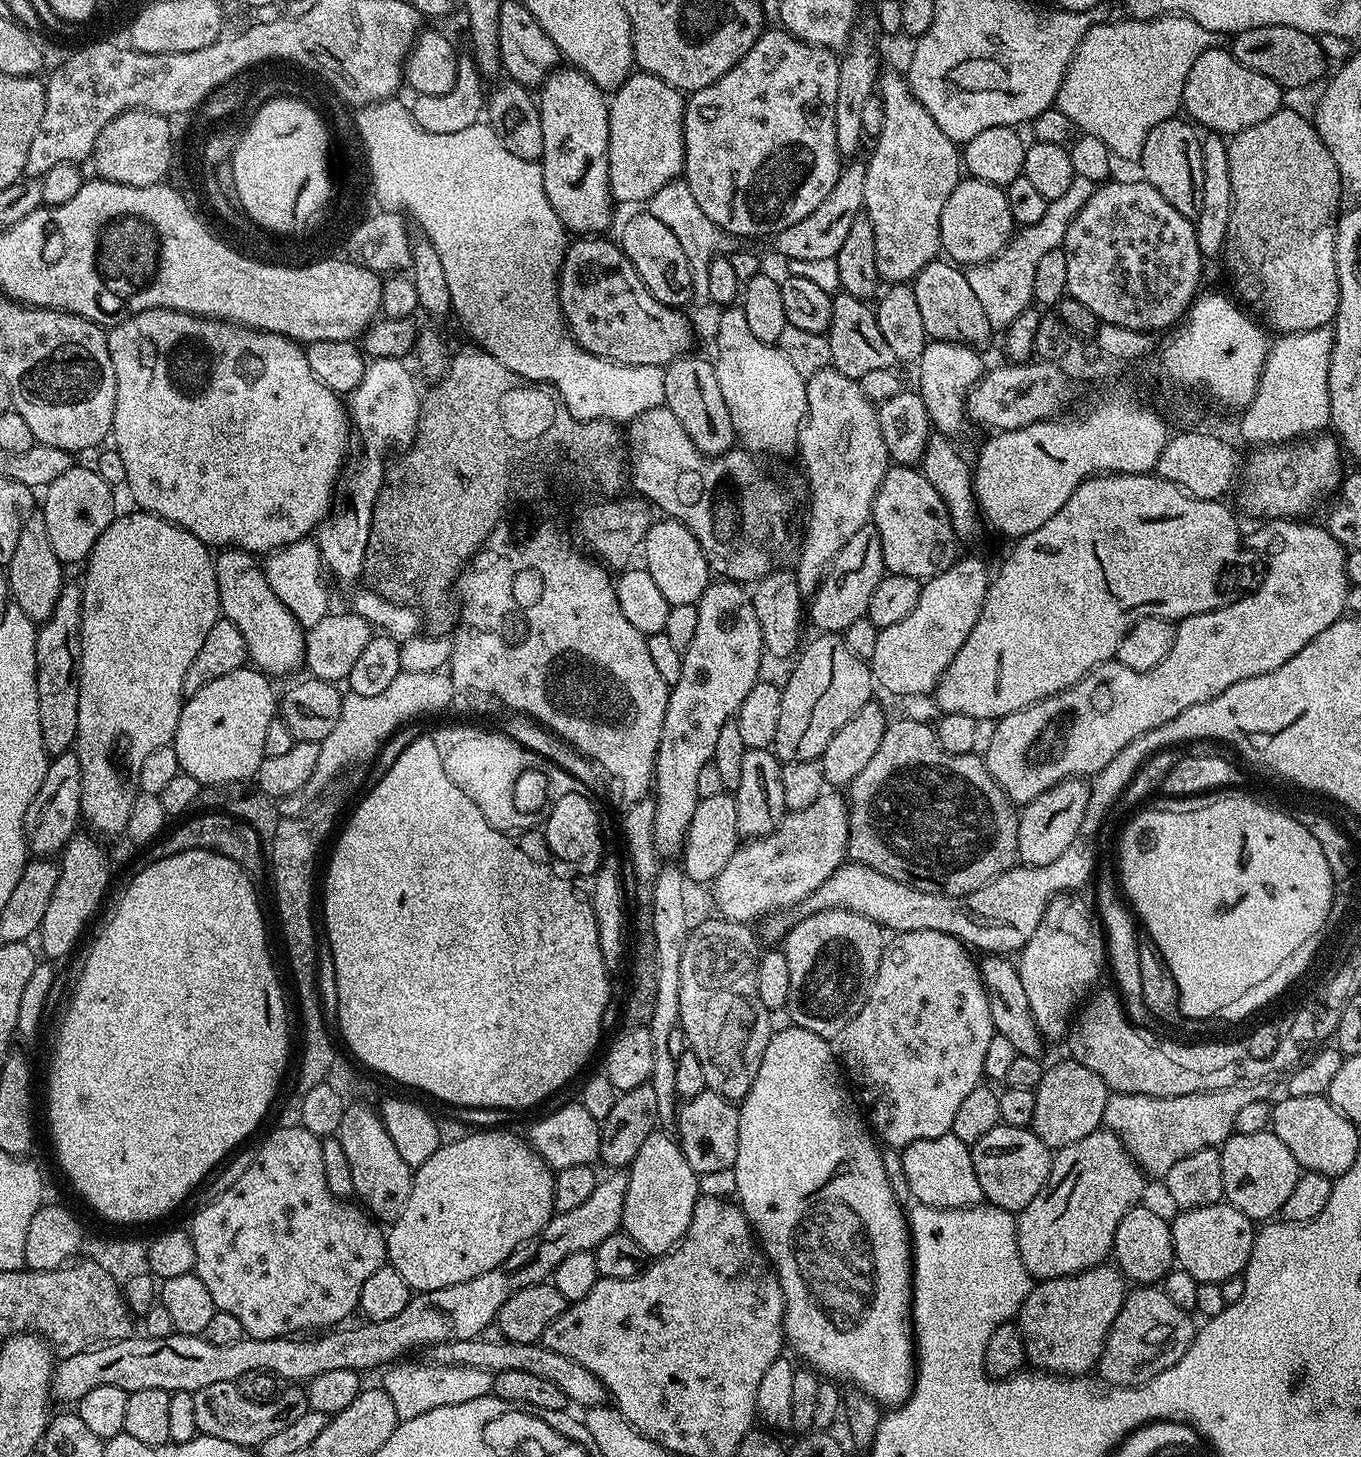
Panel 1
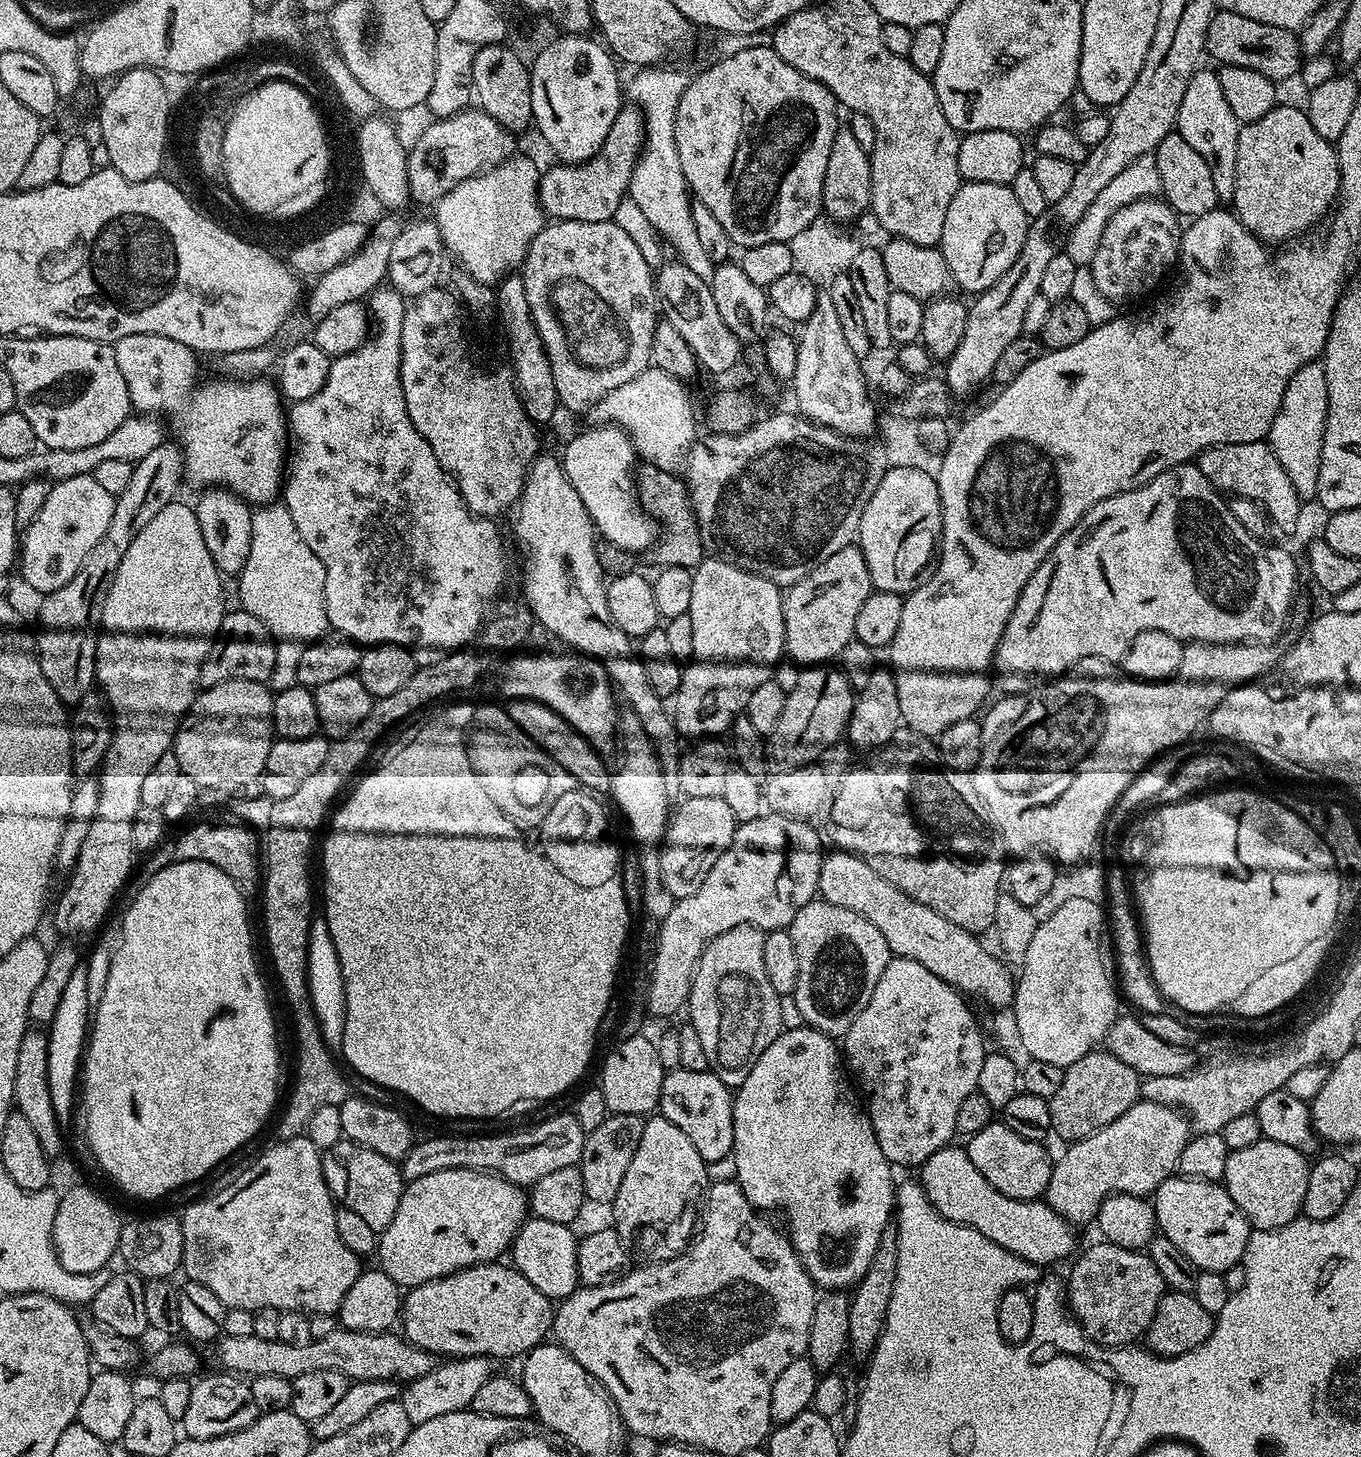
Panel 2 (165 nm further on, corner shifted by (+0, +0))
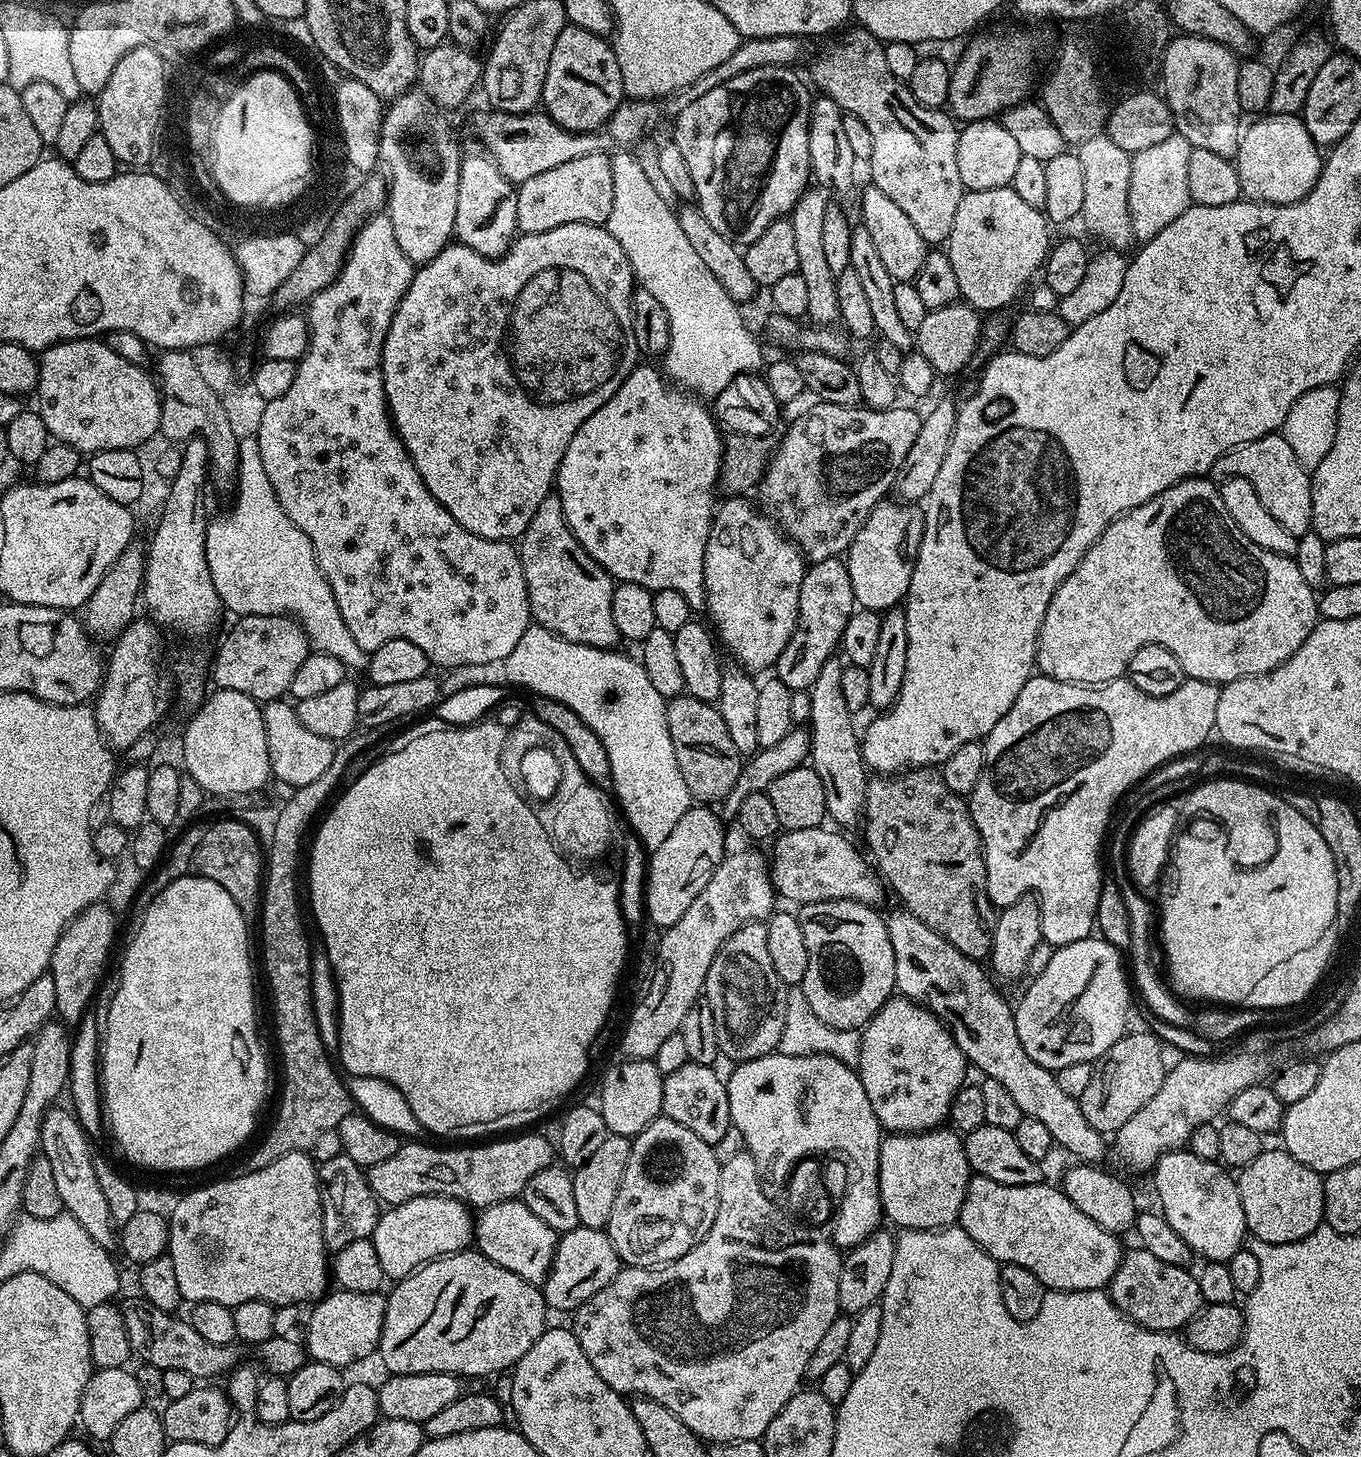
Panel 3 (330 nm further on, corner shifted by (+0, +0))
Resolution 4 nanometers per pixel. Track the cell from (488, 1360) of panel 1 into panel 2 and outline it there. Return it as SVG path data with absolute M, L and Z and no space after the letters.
M337 1326L325 1337L312 1339L308 1344L291 1344L282 1340L271 1341L256 1336L230 1338L221 1335L215 1341L216 1360L221 1369L244 1378L274 1374L278 1378L293 1380L298 1374L307 1374L309 1370L338 1370L349 1381L390 1380L393 1382L411 1382L430 1374L438 1360L433 1353L408 1343L403 1335L395 1331L386 1332L349 1332Z

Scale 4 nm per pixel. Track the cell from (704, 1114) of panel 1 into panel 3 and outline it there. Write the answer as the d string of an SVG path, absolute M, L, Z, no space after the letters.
M691 1062L686 1066L678 1066L674 1074L664 1077L664 1089L662 1090L663 1115L686 1126L686 1130L694 1130L694 1134L698 1134L702 1142L711 1145L718 1143L727 1128L732 1126L728 1085L725 1077L719 1076L716 1070L715 1067L707 1064Z

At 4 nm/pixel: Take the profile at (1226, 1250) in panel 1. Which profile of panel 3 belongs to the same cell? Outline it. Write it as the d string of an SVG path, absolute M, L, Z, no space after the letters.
M1169 1150L1157 1162L1154 1175L1156 1175L1156 1196L1160 1199L1159 1211L1166 1218L1166 1222L1174 1226L1174 1231L1182 1237L1182 1242L1186 1242L1186 1246L1190 1246L1197 1257L1227 1262L1237 1250L1245 1247L1244 1236L1246 1237L1248 1227L1242 1210L1240 1185L1223 1163L1198 1158L1198 1154L1187 1150Z

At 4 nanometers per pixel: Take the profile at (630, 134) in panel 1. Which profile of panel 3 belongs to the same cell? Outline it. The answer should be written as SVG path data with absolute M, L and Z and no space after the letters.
M599 152L586 154L586 158L574 158L574 162L562 162L562 166L554 166L554 170L546 170L542 174L534 174L534 178L526 178L515 189L517 196L517 229L521 233L545 232L567 224L599 224L607 225L612 218L614 206L614 174L612 173L612 156Z

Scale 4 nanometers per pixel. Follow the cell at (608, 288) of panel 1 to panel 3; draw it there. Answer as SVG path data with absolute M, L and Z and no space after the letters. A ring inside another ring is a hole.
M567 224L545 232L517 235L507 252L496 259L484 257L459 242L452 242L433 260L419 265L413 271L410 286L390 322L380 359L388 414L422 482L426 482L426 490L430 490L437 502L470 534L478 534L487 540L519 541L537 513L538 506L553 491L556 471L562 462L562 454L566 454L566 446L570 446L570 438L578 434L582 422L586 422L594 410L601 408L616 393L618 386L622 386L624 379L638 367L642 354L634 342L633 291L634 277L626 250L618 246L618 238L614 238L607 227L599 224ZM460 340L464 340L464 344L472 344L472 348L476 348L476 344L488 344L488 348L492 348L488 356L500 356L500 360L460 360L460 356L484 356L480 348L476 348L476 352L472 352L472 348L464 348L464 352L460 352ZM504 364L519 380L523 387L520 392L492 392L492 380L500 380L500 368L504 368ZM520 400L531 401L534 406L529 416L520 416Z

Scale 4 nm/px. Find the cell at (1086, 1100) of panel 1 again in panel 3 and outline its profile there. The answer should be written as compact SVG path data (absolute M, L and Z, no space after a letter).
M1129 1031L1092 1064L1090 1082L1078 1099L1086 1122L1090 1122L1094 1130L1115 1134L1123 1124L1130 1122L1130 1118L1134 1118L1134 1114L1138 1114L1138 1110L1142 1110L1142 1106L1146 1106L1146 1102L1150 1102L1150 1098L1154 1098L1154 1094L1158 1094L1166 1071L1160 1048L1161 1041L1151 1032Z

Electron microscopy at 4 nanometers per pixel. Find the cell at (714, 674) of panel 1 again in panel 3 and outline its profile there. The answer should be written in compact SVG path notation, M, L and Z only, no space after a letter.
M743 495L725 499L715 509L712 529L706 542L704 555L704 595L707 619L718 637L719 643L728 647L733 661L745 670L771 669L776 659L786 650L790 634L798 618L798 594L802 590L802 578L806 571L803 552L768 519L753 501Z

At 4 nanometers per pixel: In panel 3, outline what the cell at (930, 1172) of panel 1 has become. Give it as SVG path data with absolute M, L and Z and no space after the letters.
M973 1175L966 1186L966 1196L962 1202L958 1226L962 1230L966 1230L966 1234L970 1234L970 1238L974 1238L976 1245L993 1261L1000 1264L1026 1266L1026 1270L1030 1270L1030 1274L1034 1274L1034 1278L1038 1278L1038 1282L1042 1282L1045 1289L1054 1292L1081 1292L1091 1288L1103 1289L1112 1280L1113 1274L1120 1265L1122 1247L1120 1248L1119 1242L1116 1241L1119 1240L1117 1233L1102 1230L1102 1226L1098 1226L1098 1222L1093 1222L1091 1218L1086 1218L1086 1214L1082 1214L1082 1210L1078 1210L1078 1206L1074 1206L1074 1202L1070 1202L1070 1198L1066 1198L1066 1194L1059 1187L1051 1188L1047 1182L1030 1186L1002 1186L1002 1182L994 1182L985 1176Z

